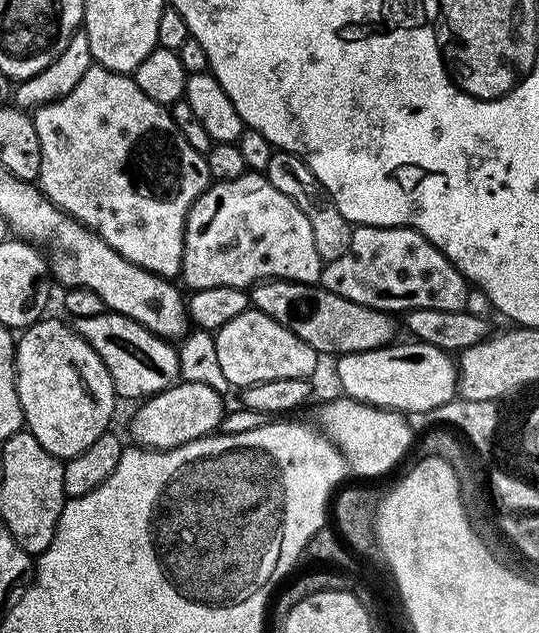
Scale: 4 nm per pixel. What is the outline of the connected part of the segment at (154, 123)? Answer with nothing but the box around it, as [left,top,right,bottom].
[33,64,212,278]

